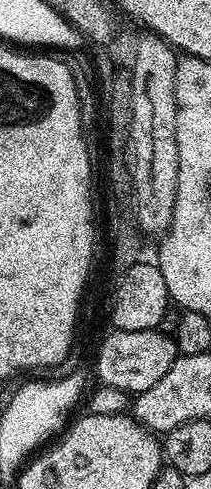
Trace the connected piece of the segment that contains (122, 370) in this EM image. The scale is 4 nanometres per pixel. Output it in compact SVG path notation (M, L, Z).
M155 327L145 331L117 329L106 336L99 341L102 361L97 372L98 380L109 387L121 387L121 391L132 395L149 391L149 387L153 387L153 383L157 383L157 379L161 379L161 375L165 375L169 367L173 367L176 357L180 356L174 336L161 333Z

